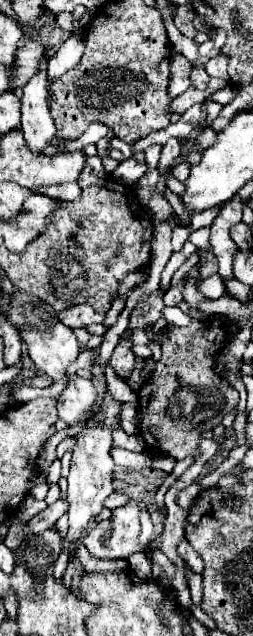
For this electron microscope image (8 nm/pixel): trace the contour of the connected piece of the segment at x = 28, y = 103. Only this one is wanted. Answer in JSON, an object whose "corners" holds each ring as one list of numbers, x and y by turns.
{"corners":[[41,64,41,70,21,88,21,132,27,146,37,154,49,146,51,136,55,134,55,124,47,108,49,82,43,72,45,68,47,64]]}

